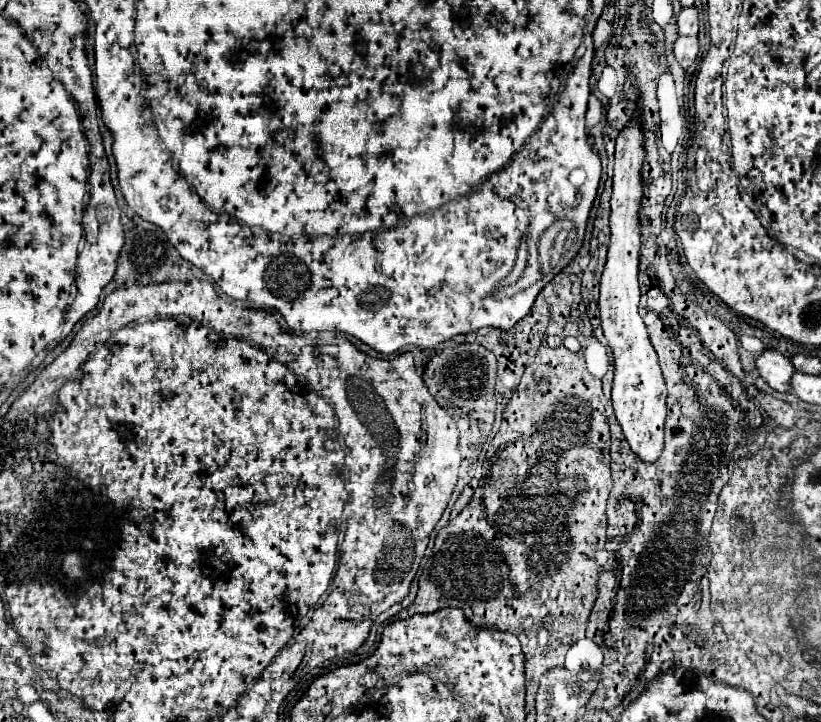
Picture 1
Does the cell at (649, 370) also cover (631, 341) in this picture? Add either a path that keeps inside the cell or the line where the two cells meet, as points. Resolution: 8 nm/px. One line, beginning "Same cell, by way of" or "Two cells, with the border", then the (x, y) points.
Same cell, by way of (637, 347)

